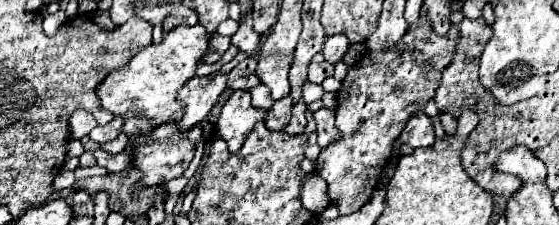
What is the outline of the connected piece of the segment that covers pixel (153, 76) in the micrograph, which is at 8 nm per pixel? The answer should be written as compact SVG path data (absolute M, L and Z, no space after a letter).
M200 24L190 28L178 26L164 32L160 44L138 50L126 66L122 66L120 70L112 70L104 78L104 82L100 82L96 94L100 98L102 110L112 112L114 116L124 116L122 132L126 132L130 138L136 138L138 134L148 134L160 124L180 120L184 108L176 102L176 92L188 78L196 74L194 66L206 54L208 40L210 36Z

